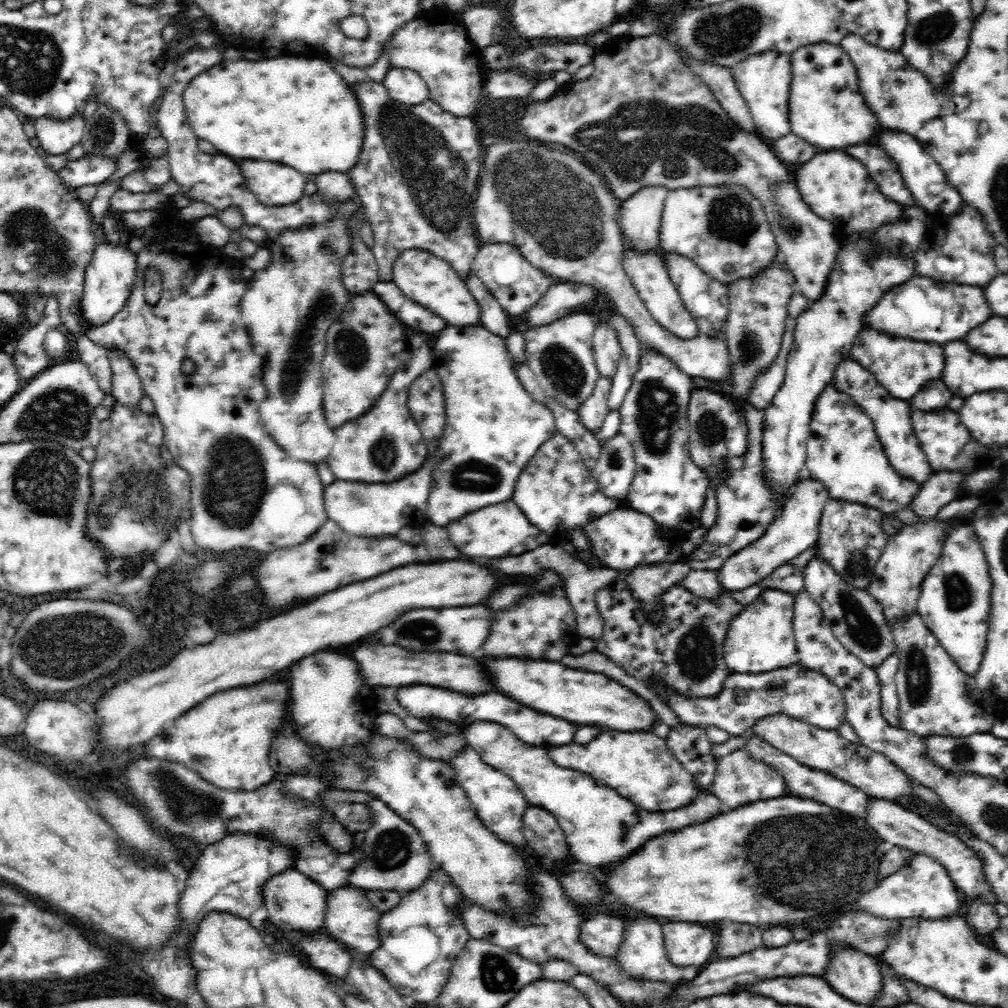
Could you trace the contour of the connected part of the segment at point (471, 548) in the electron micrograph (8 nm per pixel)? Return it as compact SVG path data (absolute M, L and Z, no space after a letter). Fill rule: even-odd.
M512 500L496 504L496 506L486 506L478 512L466 514L466 517L452 522L448 526L448 532L450 532L450 540L454 542L454 547L467 558L518 556L518 554L528 552L528 548L546 544L546 542L542 542L542 540L546 540L546 538L542 538L545 533L534 526Z

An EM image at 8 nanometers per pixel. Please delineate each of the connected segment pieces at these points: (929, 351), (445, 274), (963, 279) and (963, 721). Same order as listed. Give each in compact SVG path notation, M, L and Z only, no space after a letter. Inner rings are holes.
M864 328L854 339L849 358L870 371L894 397L909 401L928 382L941 378L944 353L936 343L894 336L877 328Z
M420 248L403 250L398 258L394 258L391 280L408 298L432 310L448 325L480 325L480 305L469 291L468 282L462 280L448 262L439 256Z
M963 203L960 208L949 216L935 217L934 224L927 232L925 242L914 253L916 274L930 277L937 281L950 280L952 283L962 283L972 286L986 286L998 276L998 267L994 256L994 247L998 245L994 237L988 233L988 229L978 209ZM940 256L950 256L954 260L964 262L964 270L961 274L946 276L936 266L936 260Z
M918 612L903 623L896 623L891 631L894 637L895 653L899 658L895 676L900 710L898 727L922 738L932 735L962 737L976 733L990 733L992 725L1000 715L990 710L987 702L984 702L982 691L976 685L974 677L966 674L956 664L947 650L940 645L938 639L924 625Z

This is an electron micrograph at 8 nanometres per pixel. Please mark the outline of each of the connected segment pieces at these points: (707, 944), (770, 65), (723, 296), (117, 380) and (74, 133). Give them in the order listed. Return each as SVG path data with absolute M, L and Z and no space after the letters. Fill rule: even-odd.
M673 921L662 926L668 961L678 967L699 967L715 951L714 926Z
M776 51L753 54L732 68L732 77L752 113L758 134L771 142L790 132L788 124L790 57Z
M660 250L660 254L664 265L666 265L666 271L668 271L670 279L674 282L674 286L676 286L686 310L696 321L699 332L714 336L720 328L725 326L726 318L729 314L727 285L706 274L693 260L681 254L662 250Z
M110 348L107 350L112 369L110 380L111 395L122 404L136 406L142 398L143 390L140 375L135 364L129 359L125 350Z
M82 112L66 120L56 120L50 116L33 118L36 136L40 146L48 154L65 154L81 142L85 133L85 120Z

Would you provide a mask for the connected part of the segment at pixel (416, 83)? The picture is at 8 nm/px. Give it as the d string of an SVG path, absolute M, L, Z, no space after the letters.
M394 67L382 82L388 95L401 104L418 105L430 99L426 81L415 70Z

